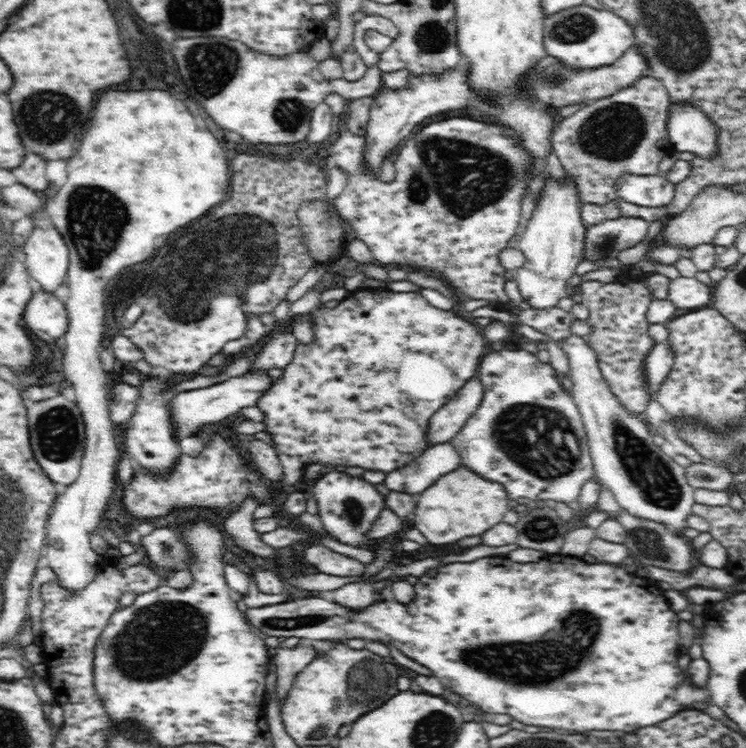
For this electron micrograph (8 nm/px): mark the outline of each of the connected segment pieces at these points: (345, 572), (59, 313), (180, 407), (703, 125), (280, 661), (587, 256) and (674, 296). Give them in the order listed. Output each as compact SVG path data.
M310 542L303 550L305 559L324 574L332 576L361 576L366 565L354 558L334 552L324 545Z
M44 290L36 292L27 304L23 322L32 334L46 344L56 343L62 334L66 334L68 328L65 304Z
M263 369L249 370L244 375L231 377L221 383L176 394L169 400L175 436L192 436L204 424L220 422L222 418L236 414L240 408L254 406L263 398L263 392L271 387L273 381L264 371Z
M672 102L667 124L669 141L677 152L692 152L704 157L716 152L717 127L696 107L680 107Z
M312 645L277 648L274 664L277 676L275 694L278 695L278 701L283 703L288 697L288 690L292 686L296 674L302 672L316 658L315 650L316 647Z
M628 216L606 219L600 224L588 226L583 261L602 263L617 258L622 250L647 240L649 226L650 223L642 218Z
M680 276L670 282L667 300L682 311L701 309L711 306L713 289L713 286L702 284L694 277Z

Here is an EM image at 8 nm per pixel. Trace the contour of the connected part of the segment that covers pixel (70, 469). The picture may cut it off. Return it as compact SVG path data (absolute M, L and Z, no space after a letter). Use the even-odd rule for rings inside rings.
M59 394L28 408L28 422L36 462L54 482L72 484L79 475L85 445L85 424L79 406Z

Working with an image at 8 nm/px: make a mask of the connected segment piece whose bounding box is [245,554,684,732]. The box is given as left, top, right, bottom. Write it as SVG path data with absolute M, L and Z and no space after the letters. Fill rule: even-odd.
M552 556L552 560L540 560L530 564L516 564L508 558L480 558L476 562L456 562L448 566L440 566L436 578L422 576L416 584L416 600L410 604L402 604L396 600L376 602L366 608L346 608L343 604L329 601L324 597L305 597L292 599L283 603L268 606L247 608L245 616L249 624L266 636L297 636L298 638L310 638L314 640L330 640L333 643L350 640L350 638L364 638L364 640L384 640L394 644L402 654L416 660L418 664L432 670L434 676L440 678L444 686L454 690L456 694L464 696L472 704L480 706L484 712L490 714L510 714L510 716L526 725L546 726L546 728L562 728L568 732L588 732L588 730L624 730L634 732L642 726L652 726L668 716L674 716L676 710L682 710L682 704L662 704L662 702L674 702L674 692L678 686L684 684L682 668L678 666L678 616L672 612L670 604L666 602L662 590L658 590L658 583L650 578L636 578L628 574L620 566L612 564L588 564L578 558L564 558L564 556Z

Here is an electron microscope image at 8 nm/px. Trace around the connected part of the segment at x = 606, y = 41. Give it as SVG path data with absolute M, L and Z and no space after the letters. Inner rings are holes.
M587 5L575 6L547 15L543 45L547 54L562 60L570 68L600 68L611 65L634 45L632 27L622 17Z

